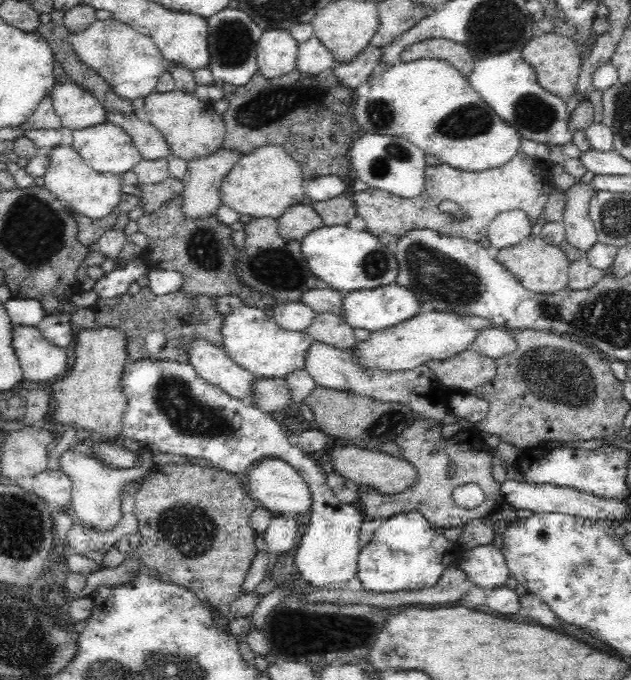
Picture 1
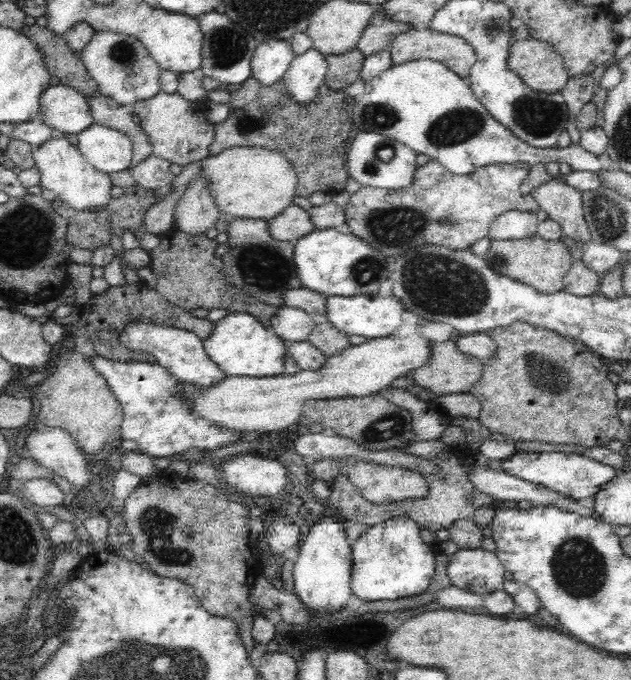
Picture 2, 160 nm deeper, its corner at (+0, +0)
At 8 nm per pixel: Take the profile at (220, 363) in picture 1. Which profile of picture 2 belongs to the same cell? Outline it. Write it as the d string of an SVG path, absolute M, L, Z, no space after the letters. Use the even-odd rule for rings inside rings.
M134 317L122 324L122 328L118 330L118 343L139 354L152 356L156 365L162 366L180 382L206 388L206 386L218 384L225 376L224 372L220 371L211 359L208 359L207 351L203 347L203 339L189 330L156 324L144 317Z

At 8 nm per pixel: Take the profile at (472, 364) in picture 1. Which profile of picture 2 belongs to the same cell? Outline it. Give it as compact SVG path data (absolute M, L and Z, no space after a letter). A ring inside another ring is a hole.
M449 339L432 341L429 362L408 376L416 386L434 392L438 398L447 394L468 393L482 372L481 360L462 354L455 339Z

